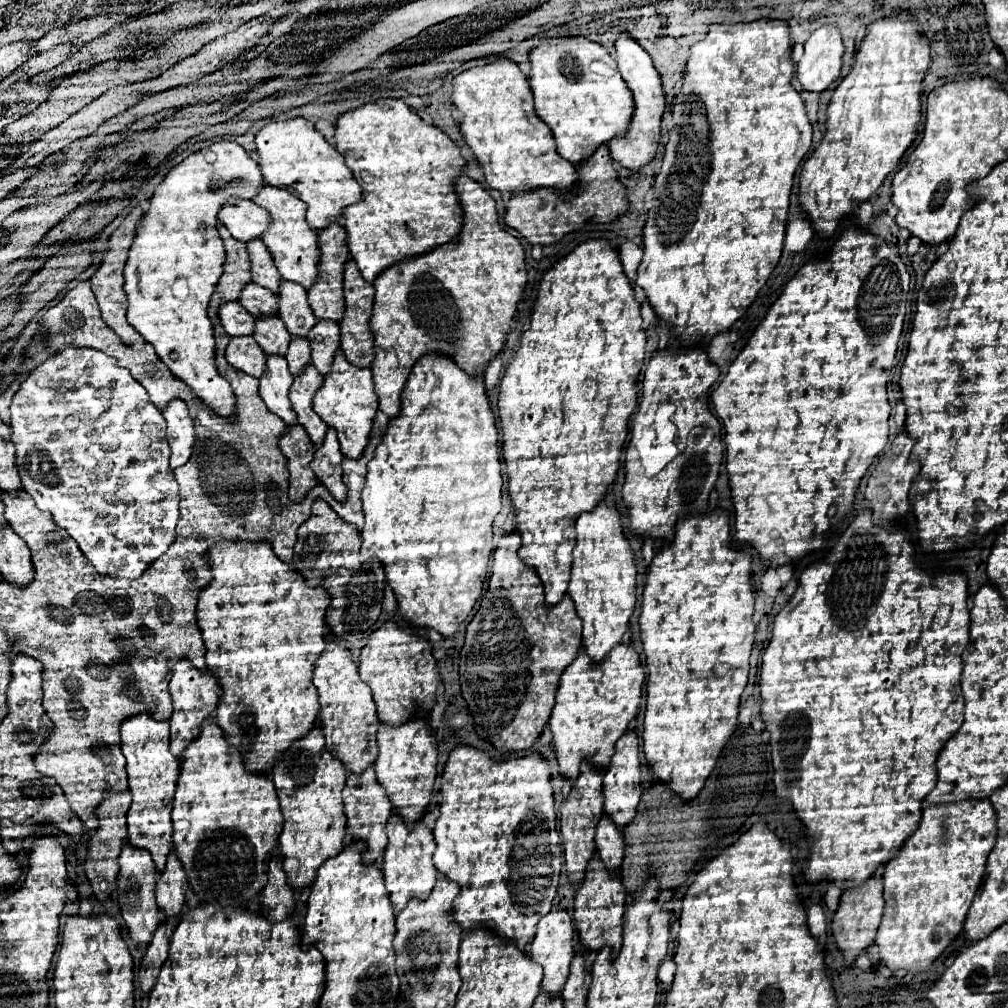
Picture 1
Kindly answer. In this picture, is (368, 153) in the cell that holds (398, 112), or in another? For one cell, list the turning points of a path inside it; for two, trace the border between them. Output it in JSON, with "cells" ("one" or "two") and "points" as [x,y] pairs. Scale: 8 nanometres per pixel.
{"cells":"one","points":[[382,133]]}

